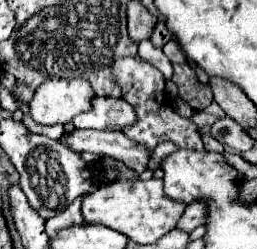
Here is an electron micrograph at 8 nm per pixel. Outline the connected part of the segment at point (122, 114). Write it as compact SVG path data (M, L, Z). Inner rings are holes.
M93 97L91 109L73 117L77 129L109 129L121 131L125 125L135 123L135 111L123 99L105 99Z

